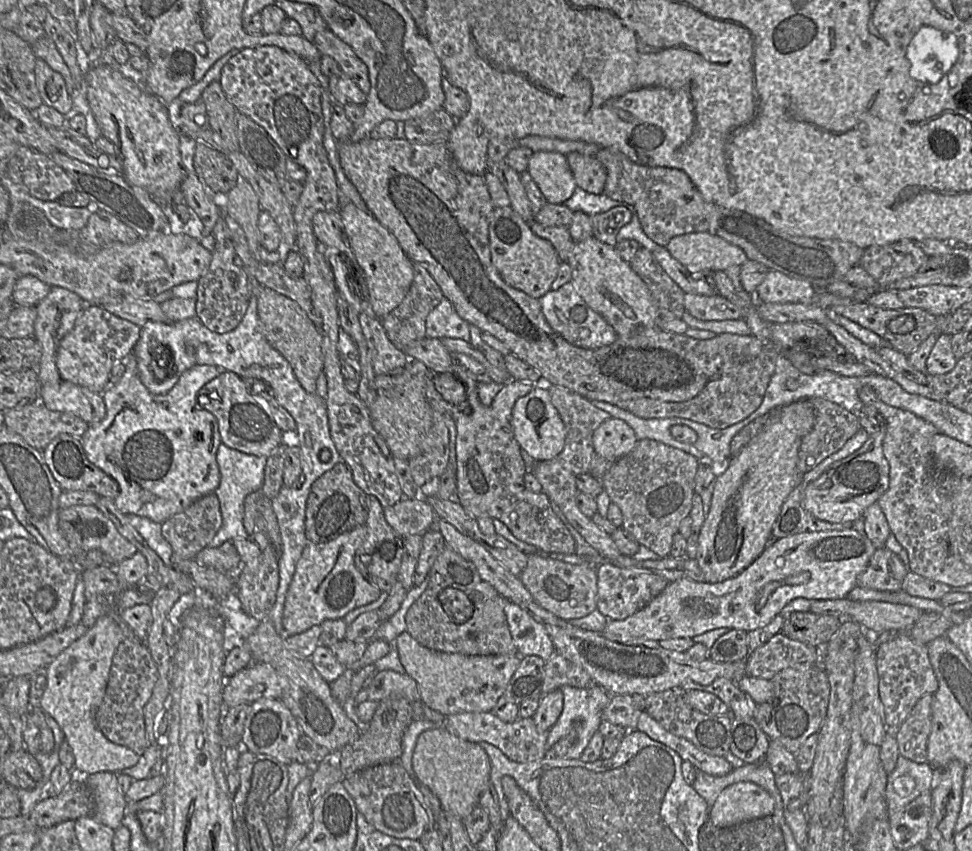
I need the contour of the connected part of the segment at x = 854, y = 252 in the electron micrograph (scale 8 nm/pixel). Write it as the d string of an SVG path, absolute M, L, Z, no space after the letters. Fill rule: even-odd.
M531 135L519 139L518 146L527 147L533 152L554 151L567 156L575 151L595 156L607 173L603 194L630 207L646 236L664 247L674 236L708 232L738 246L745 252L747 259L763 264L768 270L809 283L815 292L825 292L830 284L842 280L853 266L858 265L863 255L864 249L853 243L790 235L749 213L706 201L688 175L679 169L639 165L615 149L584 141Z

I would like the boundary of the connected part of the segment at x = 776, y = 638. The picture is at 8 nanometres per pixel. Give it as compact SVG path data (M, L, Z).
M778 633L748 654L746 675L771 680L780 671L795 665L818 663L823 666L825 656L826 645L808 645Z

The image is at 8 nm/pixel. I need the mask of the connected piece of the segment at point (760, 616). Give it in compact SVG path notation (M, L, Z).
M853 529L804 532L773 540L748 568L732 578L718 583L687 578L669 582L643 609L624 620L609 620L602 635L617 642L636 638L660 642L692 638L722 627L750 632L769 624L796 598L847 598L876 550L865 534Z

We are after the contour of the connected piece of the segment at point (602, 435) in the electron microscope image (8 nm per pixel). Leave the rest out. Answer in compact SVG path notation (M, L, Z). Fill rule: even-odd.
M611 417L594 431L592 442L596 455L618 460L633 450L637 438L625 421Z

